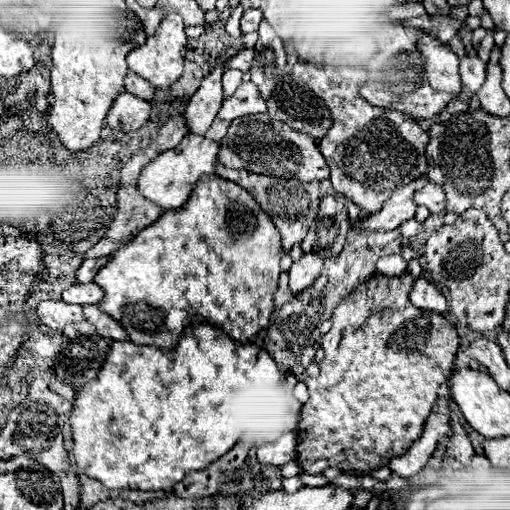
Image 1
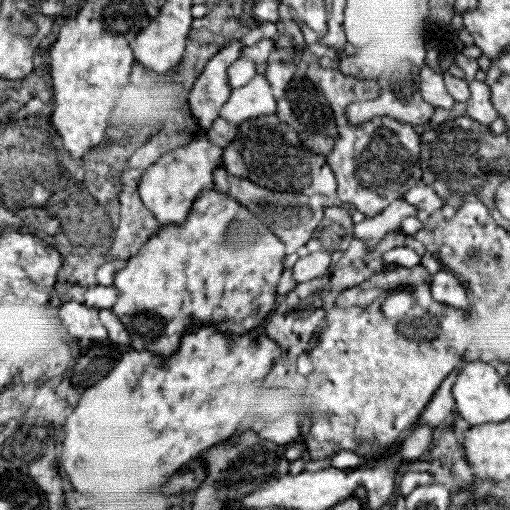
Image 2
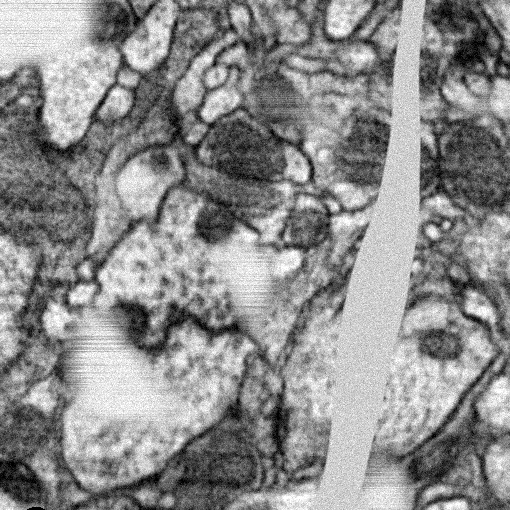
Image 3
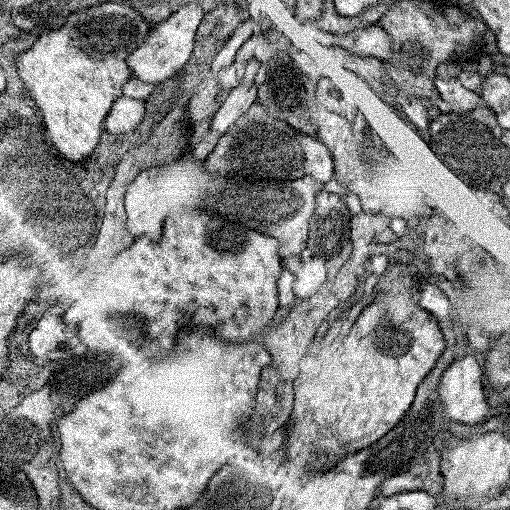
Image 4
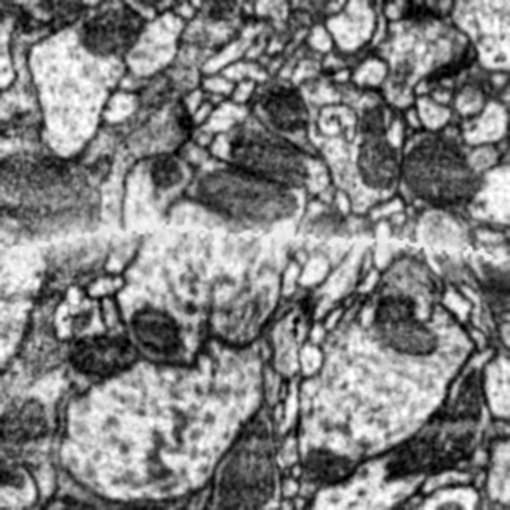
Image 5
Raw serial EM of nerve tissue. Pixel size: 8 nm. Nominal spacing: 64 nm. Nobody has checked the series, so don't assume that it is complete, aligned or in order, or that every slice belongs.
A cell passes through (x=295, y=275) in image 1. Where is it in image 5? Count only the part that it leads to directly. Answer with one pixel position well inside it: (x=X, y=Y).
(x=314, y=271)

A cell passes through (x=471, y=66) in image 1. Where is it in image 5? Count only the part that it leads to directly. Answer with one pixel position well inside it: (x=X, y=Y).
(x=442, y=96)

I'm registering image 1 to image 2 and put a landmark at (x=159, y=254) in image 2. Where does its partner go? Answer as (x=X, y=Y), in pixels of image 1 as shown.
(x=157, y=244)

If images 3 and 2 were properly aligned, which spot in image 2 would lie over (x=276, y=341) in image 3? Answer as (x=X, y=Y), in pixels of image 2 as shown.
(x=298, y=340)

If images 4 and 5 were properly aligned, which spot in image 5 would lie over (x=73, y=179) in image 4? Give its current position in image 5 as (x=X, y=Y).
(x=63, y=178)

